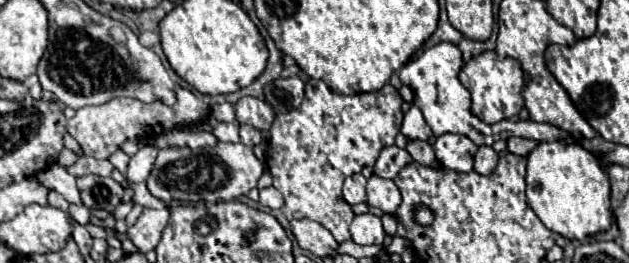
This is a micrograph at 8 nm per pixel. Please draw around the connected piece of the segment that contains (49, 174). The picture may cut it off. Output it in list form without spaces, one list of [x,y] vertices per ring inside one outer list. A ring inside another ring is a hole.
[[[51,164],[49,168],[45,168],[43,172],[37,174],[39,182],[49,188],[49,190],[55,190],[59,192],[61,196],[65,196],[67,202],[71,204],[81,204],[81,198],[79,198],[79,190],[75,186],[75,178],[63,168],[63,166],[57,166],[57,164]]]

